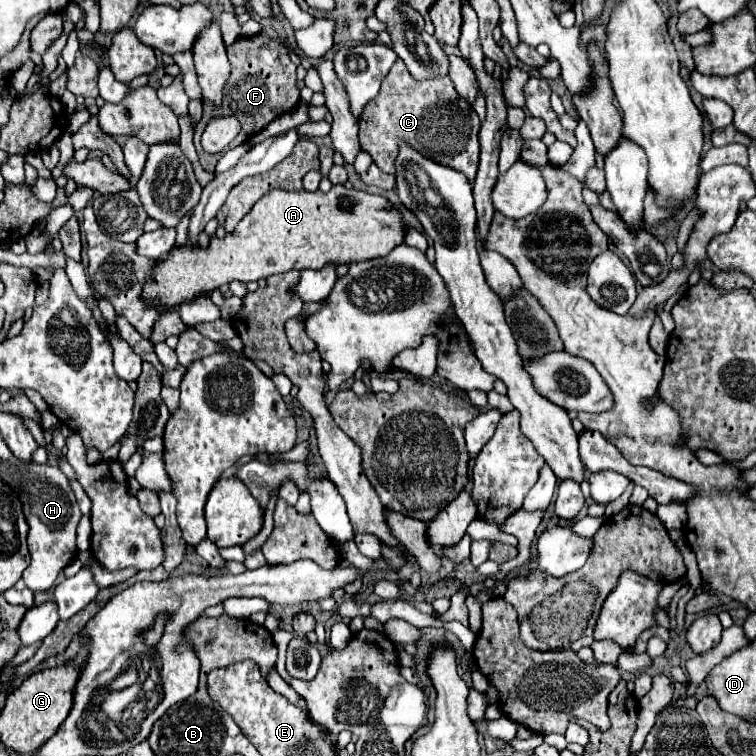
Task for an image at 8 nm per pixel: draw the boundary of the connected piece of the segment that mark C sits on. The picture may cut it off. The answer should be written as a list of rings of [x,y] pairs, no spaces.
[[[397,59],[381,83],[379,97],[369,101],[359,117],[359,139],[361,149],[367,151],[385,173],[395,173],[399,145],[407,143],[423,157],[461,171],[469,183],[473,183],[479,165],[479,127],[481,121],[473,105],[463,101],[449,77],[415,81],[403,61]]]

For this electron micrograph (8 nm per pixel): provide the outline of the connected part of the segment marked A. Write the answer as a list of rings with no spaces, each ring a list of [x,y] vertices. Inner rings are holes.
[[[345,185],[331,187],[329,193],[271,191],[253,205],[233,233],[221,239],[213,235],[207,249],[187,245],[171,249],[149,273],[141,299],[145,305],[155,307],[157,313],[165,313],[231,281],[251,283],[289,269],[321,269],[327,261],[347,265],[387,255],[403,243],[403,233],[401,213],[381,195],[369,195]]]

